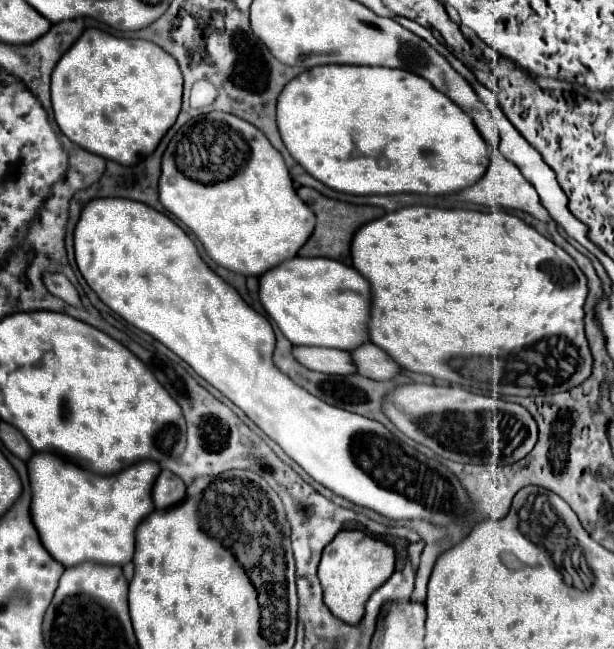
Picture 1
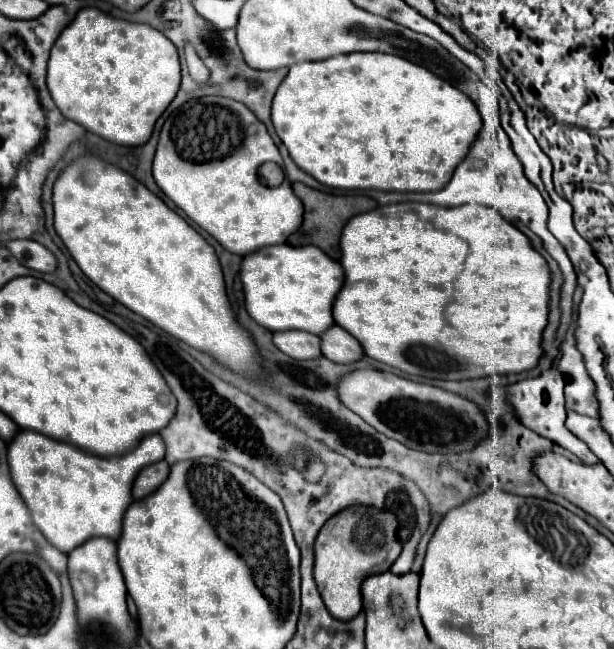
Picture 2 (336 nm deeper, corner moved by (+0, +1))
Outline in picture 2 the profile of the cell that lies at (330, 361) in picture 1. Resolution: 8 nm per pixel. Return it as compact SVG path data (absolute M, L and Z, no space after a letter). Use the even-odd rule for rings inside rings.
M286 330L286 332L274 332L272 342L278 350L282 350L286 356L296 358L296 360L312 360L318 358L320 352L320 338L310 332L296 332L296 330Z

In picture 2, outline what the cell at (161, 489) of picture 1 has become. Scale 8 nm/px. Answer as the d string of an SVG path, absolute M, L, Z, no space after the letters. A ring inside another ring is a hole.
M164 460L140 470L140 474L136 476L136 482L132 486L134 500L140 500L140 498L152 494L168 478L168 472L170 472L170 466Z

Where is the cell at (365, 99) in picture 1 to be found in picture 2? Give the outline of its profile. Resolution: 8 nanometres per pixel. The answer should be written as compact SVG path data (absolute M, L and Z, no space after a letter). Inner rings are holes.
M352 52L352 54L342 54L336 58L328 60L318 60L318 62L300 62L294 64L280 84L274 102L272 102L272 124L284 146L288 148L292 160L310 176L314 176L320 184L330 186L330 188L340 188L340 190L388 190L388 192L432 192L444 188L456 166L462 162L462 158L468 154L474 138L480 132L482 118L472 100L456 90L452 84L446 80L438 78L430 70L424 70L400 56L390 56L390 54L380 54L380 52Z

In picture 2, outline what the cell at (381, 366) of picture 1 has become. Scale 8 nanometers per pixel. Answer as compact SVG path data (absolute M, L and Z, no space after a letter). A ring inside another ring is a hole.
M330 326L320 336L320 350L326 358L338 364L350 364L364 356L360 342L340 326Z

